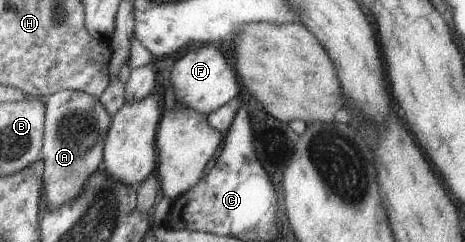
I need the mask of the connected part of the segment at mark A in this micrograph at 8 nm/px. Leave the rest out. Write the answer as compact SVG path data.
M60 90L52 95L46 96L44 103L44 133L41 147L41 161L43 163L42 170L42 196L41 196L41 212L55 211L59 205L73 201L85 187L85 181L89 177L89 173L95 173L97 167L102 164L102 152L105 142L105 135L109 129L111 118L109 113L102 107L98 99L93 95L76 91L76 90Z

